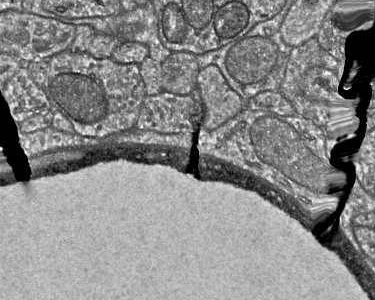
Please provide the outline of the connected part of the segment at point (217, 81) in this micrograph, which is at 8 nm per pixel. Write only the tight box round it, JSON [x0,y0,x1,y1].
[196,65,247,130]

